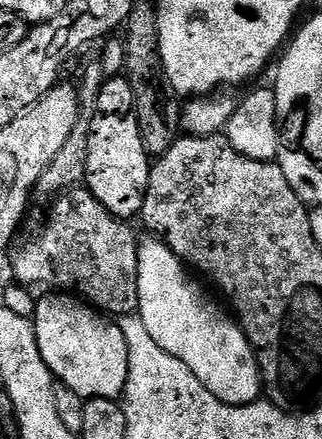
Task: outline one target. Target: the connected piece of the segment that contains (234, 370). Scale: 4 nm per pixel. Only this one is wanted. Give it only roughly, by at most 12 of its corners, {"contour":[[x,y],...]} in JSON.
{"contour":[[153,236],[138,314],[229,406],[264,394],[246,333]]}

